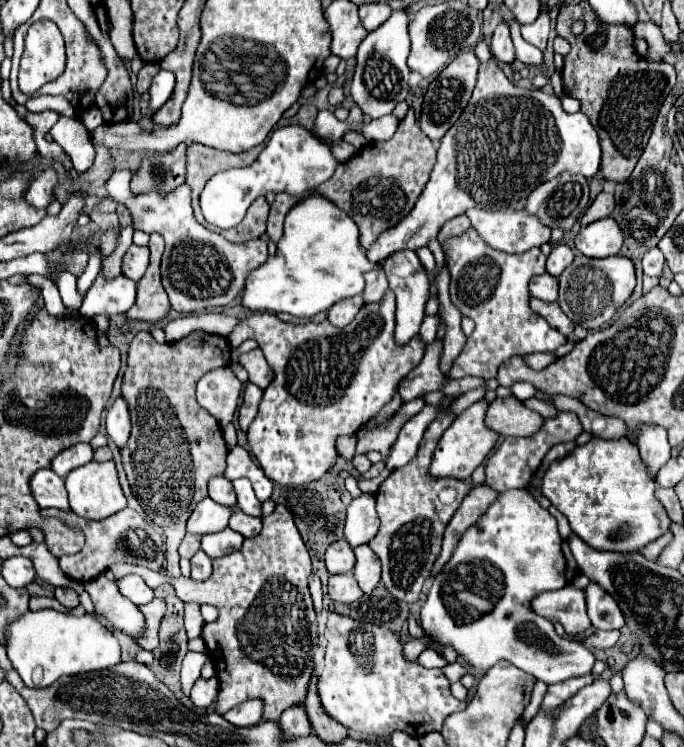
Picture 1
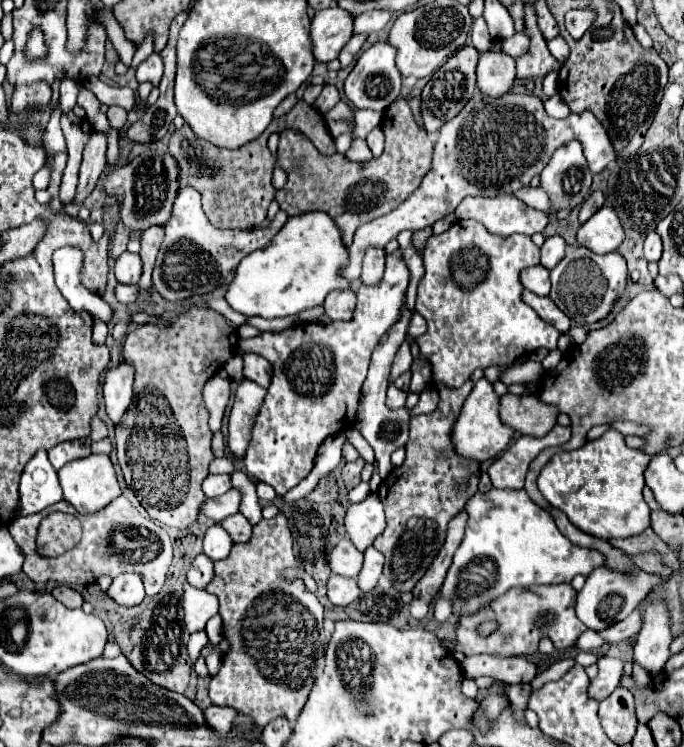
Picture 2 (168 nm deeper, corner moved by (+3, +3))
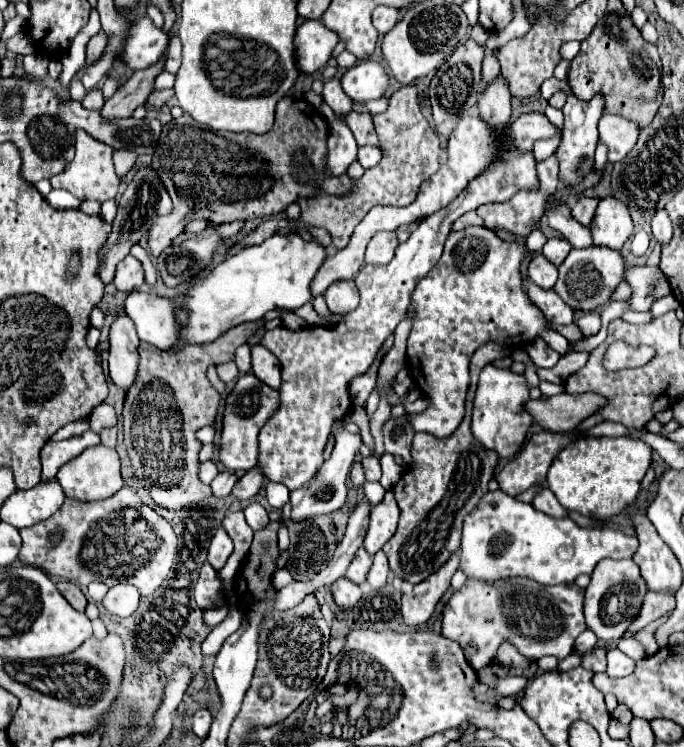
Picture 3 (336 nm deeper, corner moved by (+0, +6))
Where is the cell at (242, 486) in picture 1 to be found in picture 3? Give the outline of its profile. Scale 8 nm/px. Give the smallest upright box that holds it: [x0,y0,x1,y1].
[243,504,269,530]

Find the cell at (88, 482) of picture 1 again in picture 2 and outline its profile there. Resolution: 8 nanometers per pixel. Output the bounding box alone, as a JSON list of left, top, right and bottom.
[58,455,122,515]

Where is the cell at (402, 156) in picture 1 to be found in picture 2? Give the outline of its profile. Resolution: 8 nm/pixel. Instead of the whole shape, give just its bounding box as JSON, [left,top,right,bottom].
[276,99,434,247]

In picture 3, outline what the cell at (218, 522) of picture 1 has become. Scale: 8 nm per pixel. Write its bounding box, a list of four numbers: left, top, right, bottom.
[231,466,263,500]

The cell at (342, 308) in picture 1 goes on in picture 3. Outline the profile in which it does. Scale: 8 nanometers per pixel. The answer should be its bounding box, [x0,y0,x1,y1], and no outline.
[325,280,359,316]

